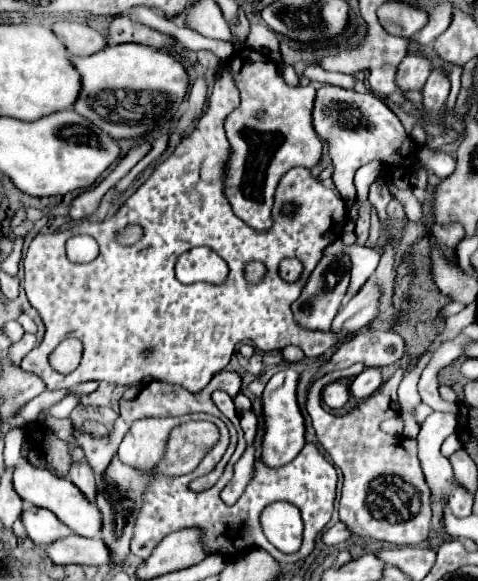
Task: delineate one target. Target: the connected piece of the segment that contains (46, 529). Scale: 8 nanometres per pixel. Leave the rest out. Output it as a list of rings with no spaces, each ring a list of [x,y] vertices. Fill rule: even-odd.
[[[25,506],[21,512],[21,522],[25,526],[27,536],[35,542],[35,544],[51,544],[57,538],[69,536],[71,530],[65,528],[65,524],[61,524],[53,512],[45,510],[45,508],[37,508],[37,506]]]

